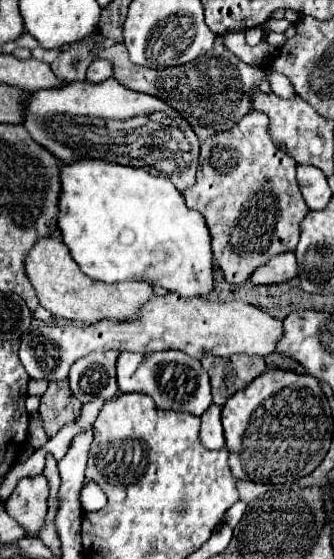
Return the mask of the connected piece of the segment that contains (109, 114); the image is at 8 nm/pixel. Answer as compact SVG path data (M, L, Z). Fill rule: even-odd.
M113 77L103 83L73 81L61 87L39 89L29 93L29 99L23 105L23 127L29 131L33 141L49 149L63 163L73 163L79 159L103 159L127 167L137 167L171 179L179 191L189 189L189 185L195 181L195 171L199 165L199 139L191 125L165 101L153 95L131 91Z

